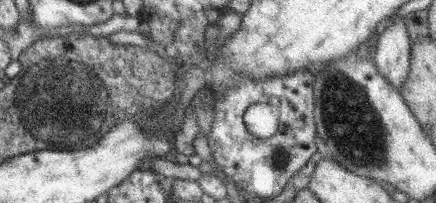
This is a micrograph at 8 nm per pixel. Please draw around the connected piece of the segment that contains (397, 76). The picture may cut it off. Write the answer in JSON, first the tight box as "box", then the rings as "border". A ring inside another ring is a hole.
{"box":[372,18,411,91],"border":[[[404,18],[389,19],[378,34],[372,61],[382,78],[399,91],[408,75],[411,46]]]}

